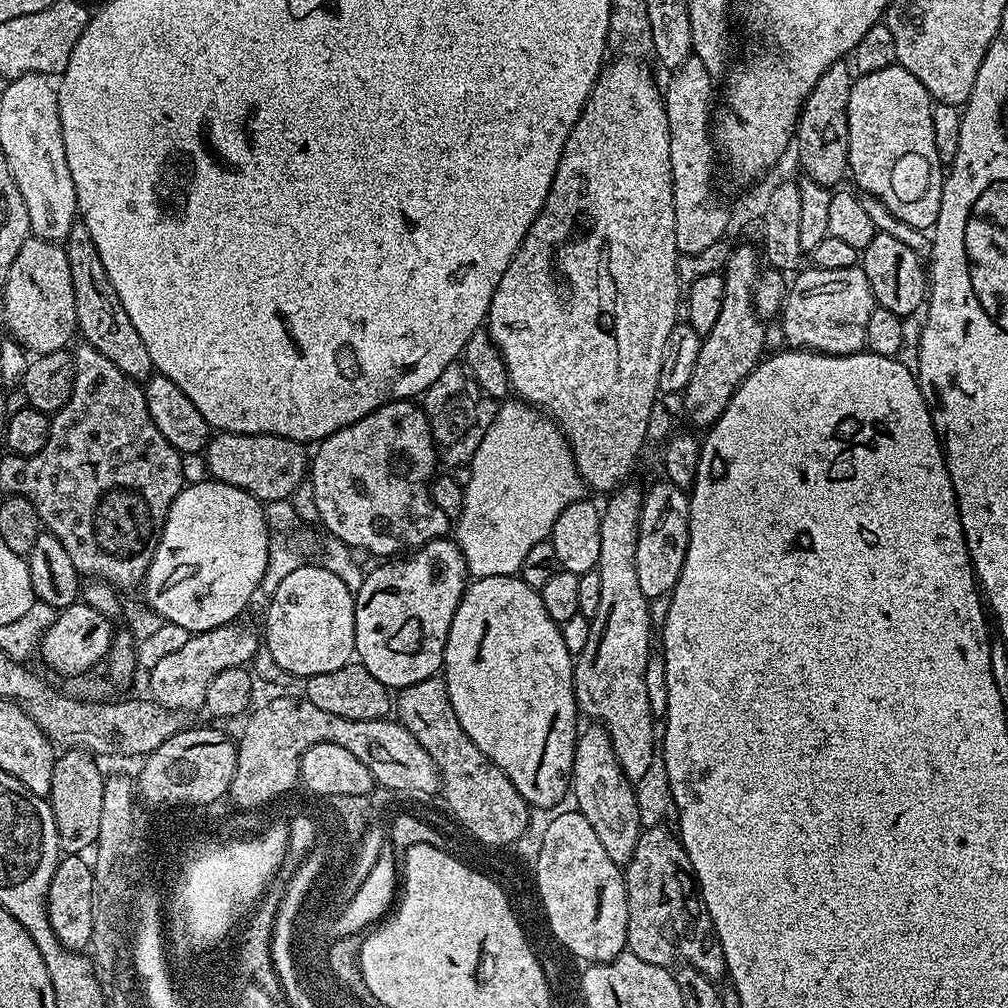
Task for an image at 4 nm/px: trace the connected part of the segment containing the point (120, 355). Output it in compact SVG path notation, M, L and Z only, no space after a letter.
M82 222L73 224L62 247L70 262L70 278L74 282L76 326L83 343L94 346L98 354L110 358L110 362L114 362L114 366L118 366L118 370L122 370L122 374L126 374L132 380L147 380L153 375L154 369L150 353L146 350L146 342L142 342L142 334L134 330L130 314L122 310L122 302L118 294L114 294L114 286L110 286L106 266L102 266L102 258L98 258L98 246L94 246L94 238L90 238L90 230L86 230Z

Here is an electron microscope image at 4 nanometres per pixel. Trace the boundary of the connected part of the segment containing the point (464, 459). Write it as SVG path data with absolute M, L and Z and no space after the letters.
M455 363L442 370L422 393L422 407L436 443L439 463L456 468L471 461L474 450L478 450L478 442L486 438L486 430L490 430L490 422L494 422L498 404L481 390L471 374Z

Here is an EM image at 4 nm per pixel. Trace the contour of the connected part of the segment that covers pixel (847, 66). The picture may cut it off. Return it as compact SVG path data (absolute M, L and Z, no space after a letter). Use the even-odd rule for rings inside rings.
M847 59L834 62L818 82L814 82L814 90L800 111L800 121L796 123L794 139L798 142L800 155L799 167L805 170L807 179L819 184L836 186L848 171L848 107L850 106L850 90L854 79L854 68Z

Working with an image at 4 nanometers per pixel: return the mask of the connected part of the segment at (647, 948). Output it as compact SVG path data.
M645 827L630 862L622 868L628 899L627 951L642 958L642 962L665 966L677 962L689 964L710 979L719 981L728 971L722 942L718 942L714 922L700 896L700 887L696 885L690 858L679 835L675 831L667 832L665 828Z

